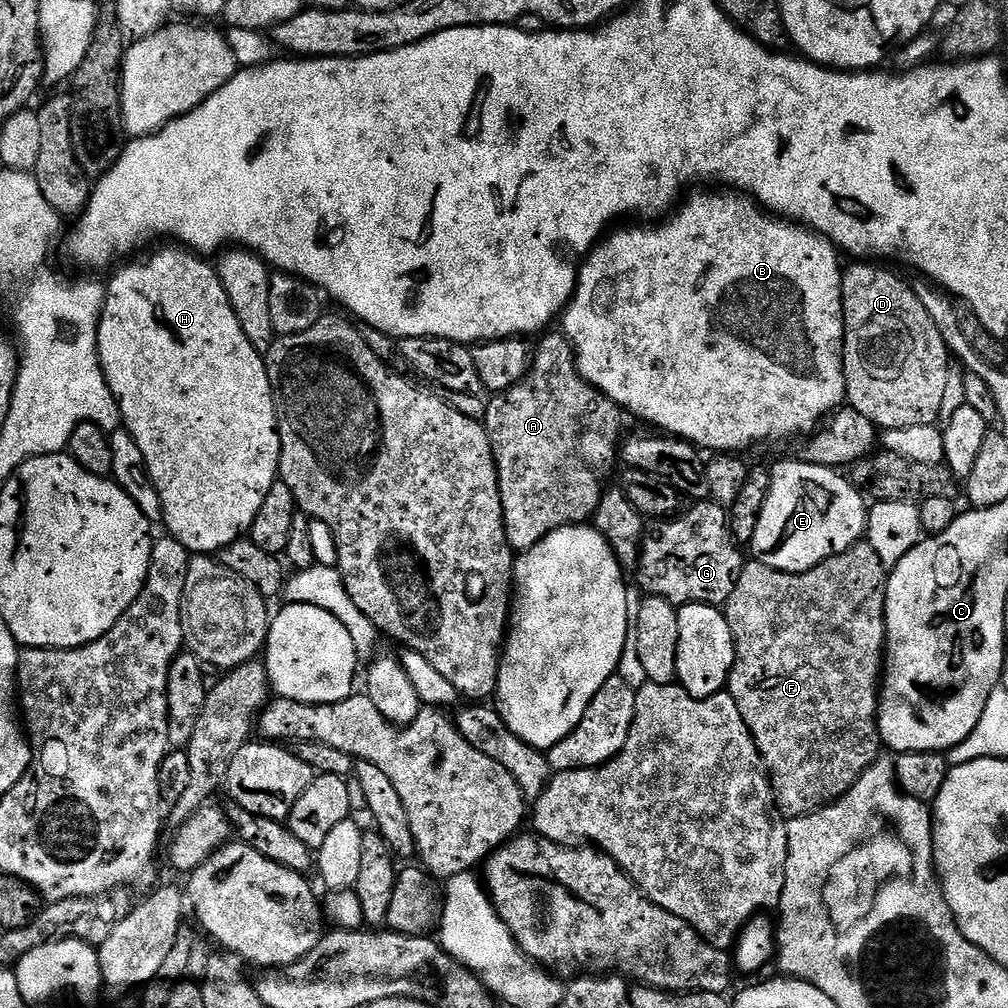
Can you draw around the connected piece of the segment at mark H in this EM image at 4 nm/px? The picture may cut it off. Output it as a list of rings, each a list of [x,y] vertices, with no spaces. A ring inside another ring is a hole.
[[[180,246],[164,247],[168,248],[154,253],[149,260],[144,260],[141,264],[117,267],[111,273],[112,281],[107,281],[106,284],[104,309],[98,326],[98,354],[106,382],[120,407],[123,427],[132,435],[134,442],[138,442],[142,458],[146,458],[148,476],[158,490],[158,498],[162,502],[162,524],[163,527],[168,527],[165,528],[167,535],[182,542],[182,546],[186,546],[190,554],[216,554],[247,533],[248,527],[254,522],[262,502],[266,499],[266,494],[270,494],[270,486],[278,482],[280,427],[276,421],[276,403],[272,397],[265,357],[258,350],[254,350],[254,346],[250,346],[250,341],[246,339],[246,334],[242,334],[242,326],[238,326],[238,318],[230,306],[230,298],[226,298],[226,290],[222,290],[222,282],[215,267],[211,263],[207,264],[204,261],[207,259],[201,258],[191,250],[185,250]]]

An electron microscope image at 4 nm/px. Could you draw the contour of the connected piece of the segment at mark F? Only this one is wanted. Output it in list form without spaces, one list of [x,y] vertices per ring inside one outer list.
[[[866,542],[854,545],[837,556],[831,556],[805,572],[783,572],[774,570],[755,558],[749,559],[742,570],[742,578],[738,578],[738,586],[734,586],[734,594],[722,605],[724,617],[728,620],[730,634],[736,647],[736,661],[728,675],[726,691],[734,698],[738,706],[738,714],[742,714],[742,722],[750,730],[754,742],[758,746],[758,754],[762,758],[764,768],[768,772],[768,781],[772,783],[772,793],[776,799],[776,809],[785,818],[805,816],[841,800],[846,793],[866,774],[866,770],[879,760],[882,755],[882,741],[878,723],[880,706],[880,689],[882,687],[882,661],[886,656],[886,590],[888,589],[889,569],[878,554],[874,554],[874,546]]]

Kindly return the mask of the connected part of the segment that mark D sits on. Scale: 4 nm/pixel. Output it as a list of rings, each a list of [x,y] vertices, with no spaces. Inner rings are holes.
[[[852,262],[843,269],[847,407],[866,414],[880,430],[936,424],[950,367],[948,347],[926,306],[918,302],[912,284],[876,264],[879,263]]]

